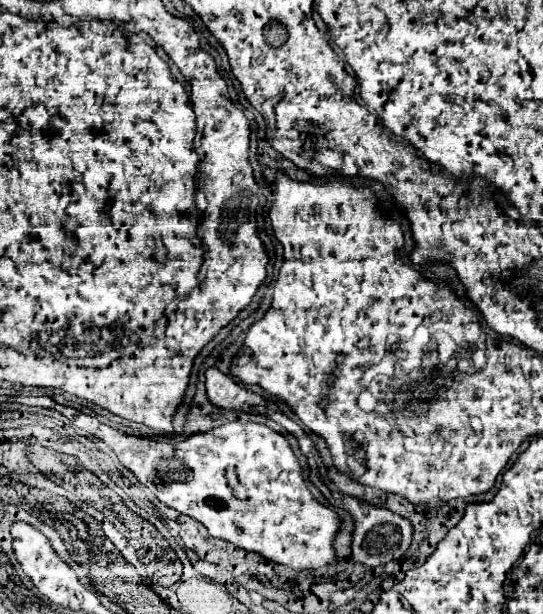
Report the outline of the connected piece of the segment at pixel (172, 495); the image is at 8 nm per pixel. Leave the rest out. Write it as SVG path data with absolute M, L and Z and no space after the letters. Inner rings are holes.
M237 420L209 432L193 434L171 446L129 436L99 422L79 424L111 446L119 462L129 468L143 486L155 488L155 496L163 504L199 520L211 536L257 552L293 570L317 570L337 562L333 538L339 530L339 516L313 500L289 442L269 426L255 422L243 424ZM227 466L237 468L237 478L247 490L247 500L235 498L227 486Z

